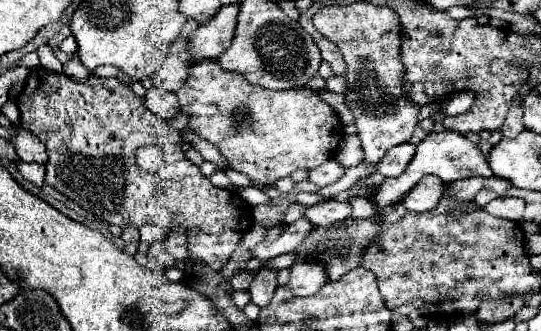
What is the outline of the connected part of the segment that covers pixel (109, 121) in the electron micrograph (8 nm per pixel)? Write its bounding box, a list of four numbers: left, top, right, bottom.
[17,67,253,269]

